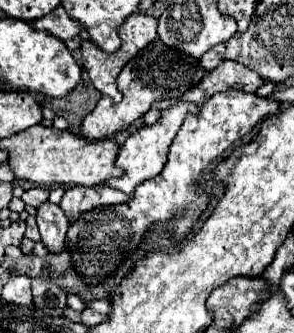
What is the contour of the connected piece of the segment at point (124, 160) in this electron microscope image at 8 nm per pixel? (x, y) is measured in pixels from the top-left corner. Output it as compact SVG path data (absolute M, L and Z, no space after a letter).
M177 103L175 107L169 107L169 109L163 111L161 121L157 121L157 123L153 123L153 125L149 125L149 127L141 127L139 131L135 131L135 133L125 141L125 145L121 145L121 149L119 149L119 153L117 153L117 167L123 171L123 175L105 181L105 185L113 187L113 189L119 189L119 191L123 191L123 193L127 193L127 195L131 195L137 185L141 185L143 181L147 181L147 179L159 175L161 169L163 169L163 165L165 165L165 161L167 161L169 145L171 145L171 141L175 139L175 135L177 135L177 131L179 131L181 123L183 123L183 119L185 119L185 115L187 115L187 113L197 113L197 111L199 111L199 109L197 109L195 103Z

